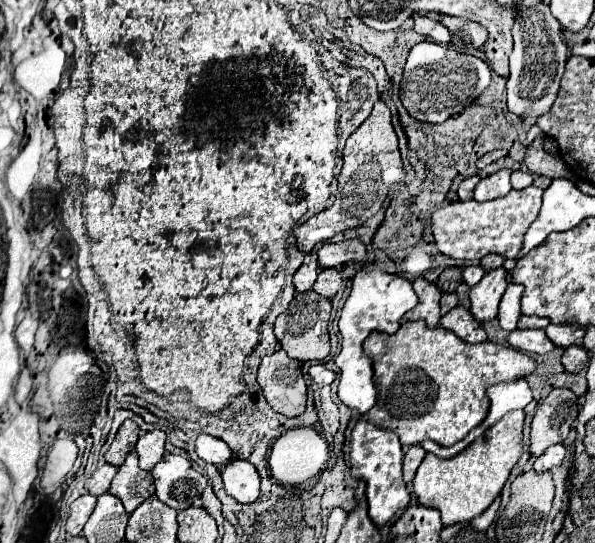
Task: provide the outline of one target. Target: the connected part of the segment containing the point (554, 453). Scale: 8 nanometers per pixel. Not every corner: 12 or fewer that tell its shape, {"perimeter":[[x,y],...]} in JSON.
{"perimeter":[[550,446],[534,460],[538,474],[558,468],[564,462],[566,446]]}

